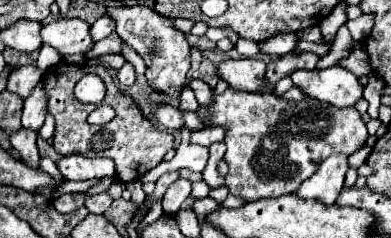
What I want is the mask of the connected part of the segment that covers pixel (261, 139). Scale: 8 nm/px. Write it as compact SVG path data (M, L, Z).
M231 88L223 94L213 94L213 98L215 102L209 108L201 106L197 116L203 122L205 116L209 116L209 126L227 124L225 162L229 164L229 172L225 176L225 186L233 196L241 196L247 202L295 192L303 180L317 172L319 164L329 154L353 154L367 140L365 122L353 106L333 108L311 98L287 102L274 93L247 94L231 92Z

